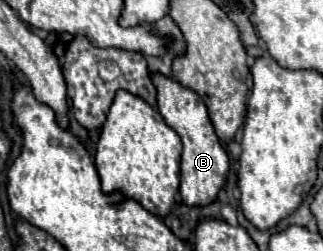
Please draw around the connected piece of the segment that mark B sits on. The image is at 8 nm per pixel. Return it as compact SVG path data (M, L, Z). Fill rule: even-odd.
M152 73L154 85L158 89L158 111L162 119L180 135L184 151L182 151L182 175L180 175L180 195L186 205L210 205L218 199L220 189L224 187L224 179L230 171L228 153L220 145L214 127L206 115L206 105L198 97L198 93L184 89L170 77L160 73Z

